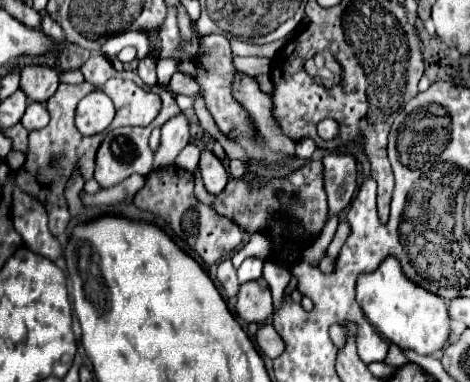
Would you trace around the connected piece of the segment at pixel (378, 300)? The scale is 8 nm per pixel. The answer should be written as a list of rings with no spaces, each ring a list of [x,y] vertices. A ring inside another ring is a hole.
[[[387,258],[375,272],[359,276],[357,302],[363,308],[367,320],[401,350],[413,350],[417,354],[431,356],[441,352],[451,336],[447,300],[413,284],[403,274],[395,258]]]

